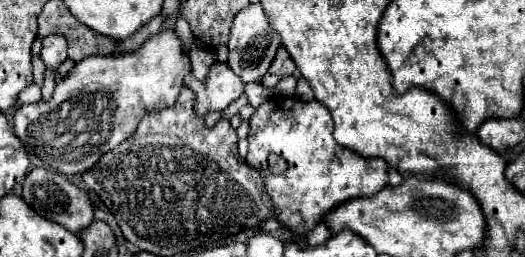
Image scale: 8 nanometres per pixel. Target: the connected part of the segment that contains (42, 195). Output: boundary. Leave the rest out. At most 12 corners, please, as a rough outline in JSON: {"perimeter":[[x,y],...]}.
{"perimeter":[[34,167],[22,197],[72,233],[94,221],[94,203],[66,175]]}

